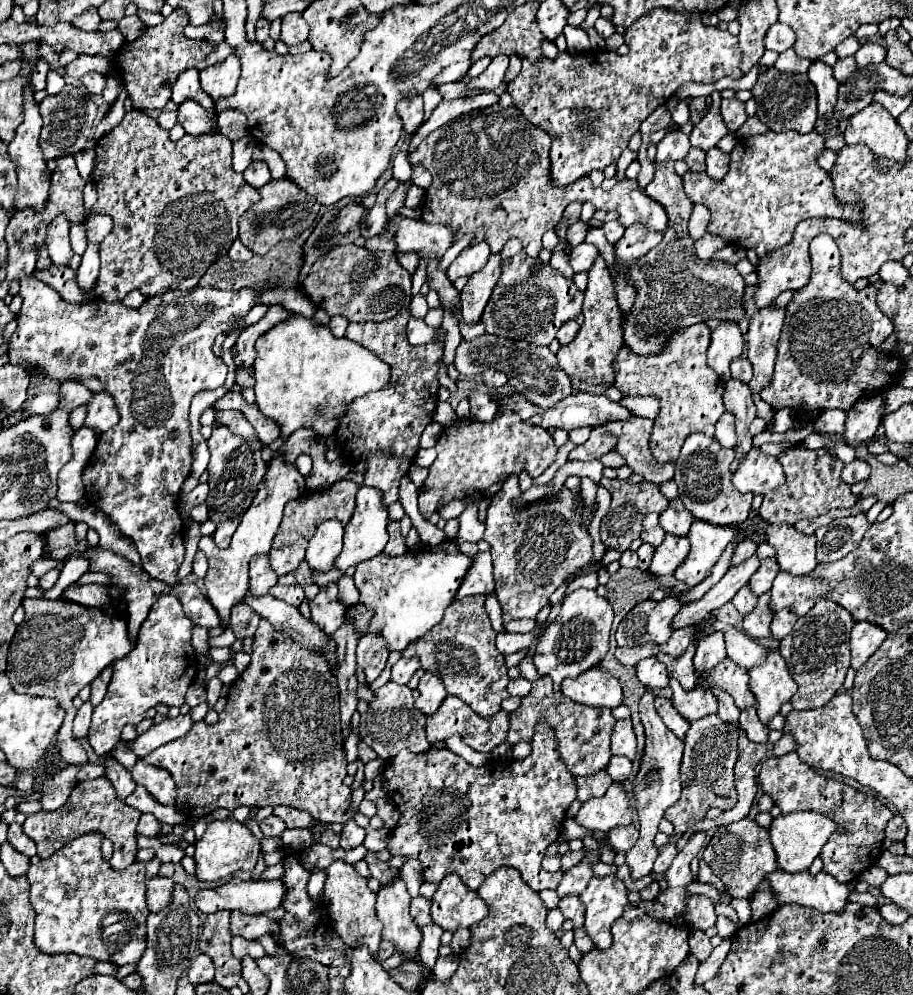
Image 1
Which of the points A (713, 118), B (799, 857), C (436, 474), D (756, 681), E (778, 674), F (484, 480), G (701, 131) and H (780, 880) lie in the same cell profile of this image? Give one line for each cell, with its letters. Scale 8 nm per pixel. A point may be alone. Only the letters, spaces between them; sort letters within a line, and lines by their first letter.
A G
B
C F
D E
H

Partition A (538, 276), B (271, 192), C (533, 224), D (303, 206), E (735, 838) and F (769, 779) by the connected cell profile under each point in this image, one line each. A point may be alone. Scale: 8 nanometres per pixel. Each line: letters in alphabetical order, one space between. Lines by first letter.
A
B D
C
E
F

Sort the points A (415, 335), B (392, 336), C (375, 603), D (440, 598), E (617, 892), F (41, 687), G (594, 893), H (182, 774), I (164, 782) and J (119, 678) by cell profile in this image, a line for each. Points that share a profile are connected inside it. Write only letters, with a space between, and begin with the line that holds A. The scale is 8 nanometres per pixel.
A
B
C D
E G
F
H
I
J

